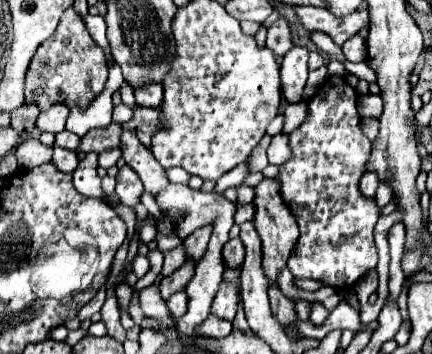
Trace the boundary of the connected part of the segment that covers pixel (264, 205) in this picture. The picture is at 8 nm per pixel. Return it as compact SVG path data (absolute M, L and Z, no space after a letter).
M263 178L257 186L255 186L255 230L261 236L263 242L263 270L269 278L269 282L277 280L277 274L287 266L287 256L291 256L295 244L297 244L297 236L299 236L299 228L295 224L295 216L291 216L289 208L283 204L281 194L279 194L279 184L277 180L269 180Z

